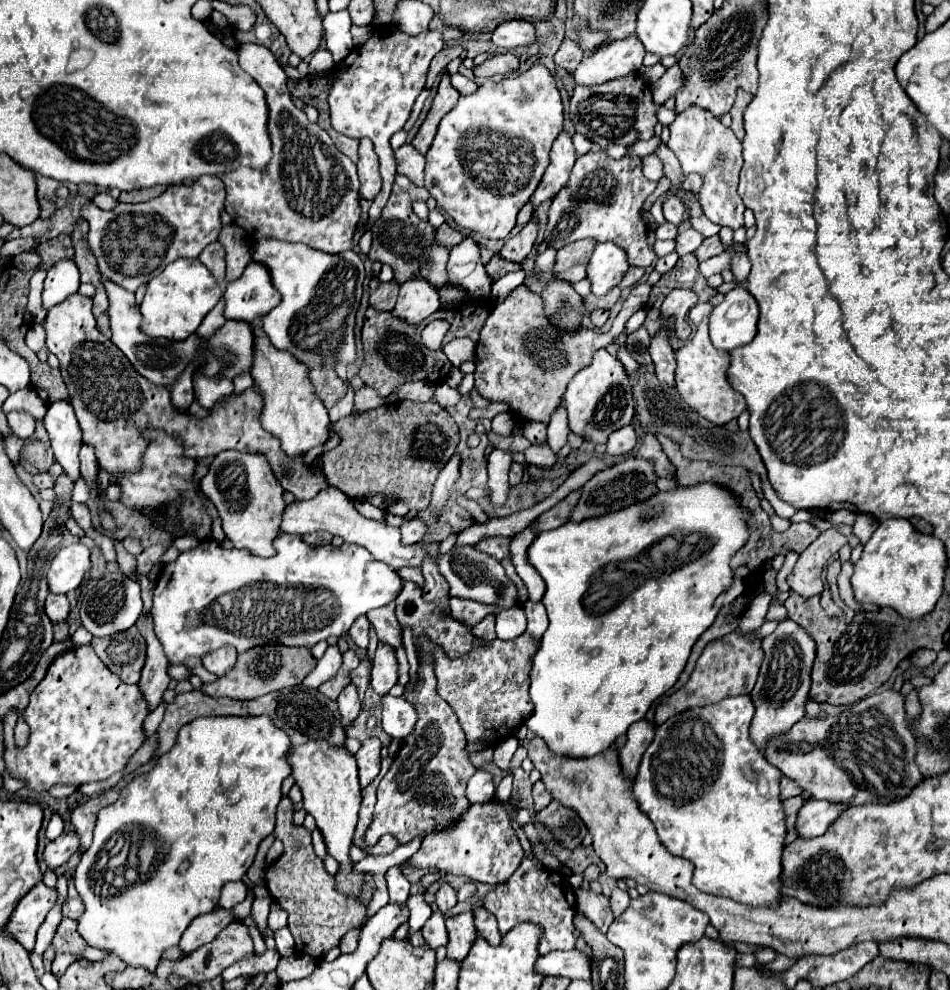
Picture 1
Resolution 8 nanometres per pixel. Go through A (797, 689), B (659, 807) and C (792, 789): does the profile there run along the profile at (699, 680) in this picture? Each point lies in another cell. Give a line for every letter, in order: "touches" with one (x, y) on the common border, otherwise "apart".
A: touches (760, 666)
B: touches (701, 705)
C: apart

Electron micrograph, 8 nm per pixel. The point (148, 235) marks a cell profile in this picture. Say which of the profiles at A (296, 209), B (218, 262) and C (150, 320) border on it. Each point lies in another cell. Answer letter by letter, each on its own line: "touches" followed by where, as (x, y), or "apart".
A: touches (225, 191)
B: touches (206, 246)
C: touches (169, 263)

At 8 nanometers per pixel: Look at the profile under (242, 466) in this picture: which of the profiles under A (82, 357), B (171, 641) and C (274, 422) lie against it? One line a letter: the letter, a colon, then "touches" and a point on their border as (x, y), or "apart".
A: touches (259, 452)
B: touches (258, 554)
C: apart

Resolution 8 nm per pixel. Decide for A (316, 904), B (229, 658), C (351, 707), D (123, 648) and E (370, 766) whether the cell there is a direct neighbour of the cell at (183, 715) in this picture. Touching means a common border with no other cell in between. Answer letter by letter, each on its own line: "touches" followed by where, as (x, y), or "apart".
A: touches (347, 893)
B: apart
C: touches (340, 715)
D: apart
E: touches (357, 772)

